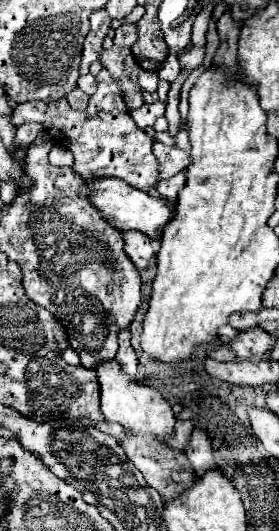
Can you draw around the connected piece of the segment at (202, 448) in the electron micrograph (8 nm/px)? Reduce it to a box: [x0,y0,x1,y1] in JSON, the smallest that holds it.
[186,428,216,476]

